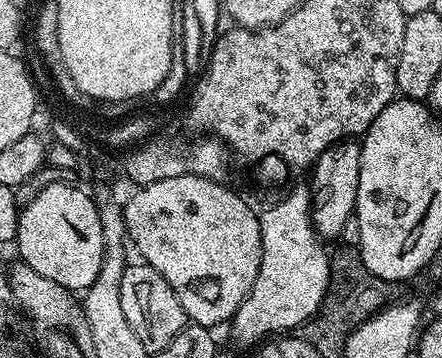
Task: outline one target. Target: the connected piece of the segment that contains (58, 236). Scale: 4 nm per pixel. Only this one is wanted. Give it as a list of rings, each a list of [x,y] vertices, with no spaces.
[[[51,180],[30,202],[21,206],[18,215],[17,255],[20,261],[46,279],[71,291],[85,291],[96,279],[104,255],[104,237],[101,234],[100,215],[89,192],[77,189],[74,183]]]

